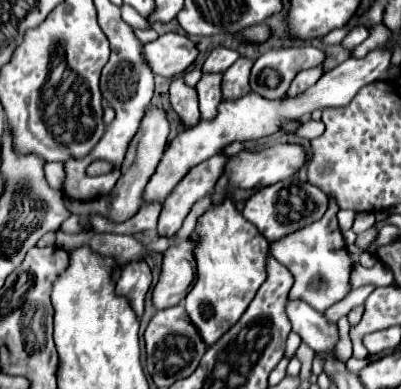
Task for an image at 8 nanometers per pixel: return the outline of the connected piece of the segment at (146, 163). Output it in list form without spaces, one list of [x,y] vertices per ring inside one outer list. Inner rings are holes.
[[[149,107],[143,121],[141,121],[141,127],[137,131],[137,135],[131,139],[129,143],[129,149],[127,149],[127,155],[125,155],[125,161],[121,165],[121,177],[117,181],[117,185],[113,187],[111,193],[99,197],[99,199],[93,199],[93,201],[87,201],[87,203],[77,203],[63,196],[63,202],[66,208],[71,213],[81,213],[81,215],[87,215],[87,213],[101,213],[113,221],[127,221],[129,217],[133,217],[141,203],[143,203],[143,193],[145,193],[145,187],[149,183],[149,177],[153,175],[153,171],[157,169],[159,161],[161,161],[161,155],[165,151],[165,145],[167,145],[167,135],[169,135],[169,121],[167,121],[167,115],[163,109],[159,107]]]

